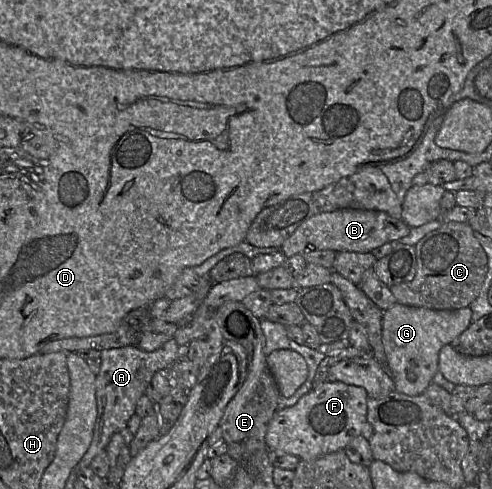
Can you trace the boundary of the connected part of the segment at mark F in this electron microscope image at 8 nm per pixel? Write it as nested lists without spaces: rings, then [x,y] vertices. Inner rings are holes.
[[[324,382],[304,395],[294,406],[277,410],[266,432],[269,451],[292,455],[303,461],[313,461],[328,453],[344,450],[348,443],[362,435],[367,421],[368,394],[365,389],[342,382]]]

